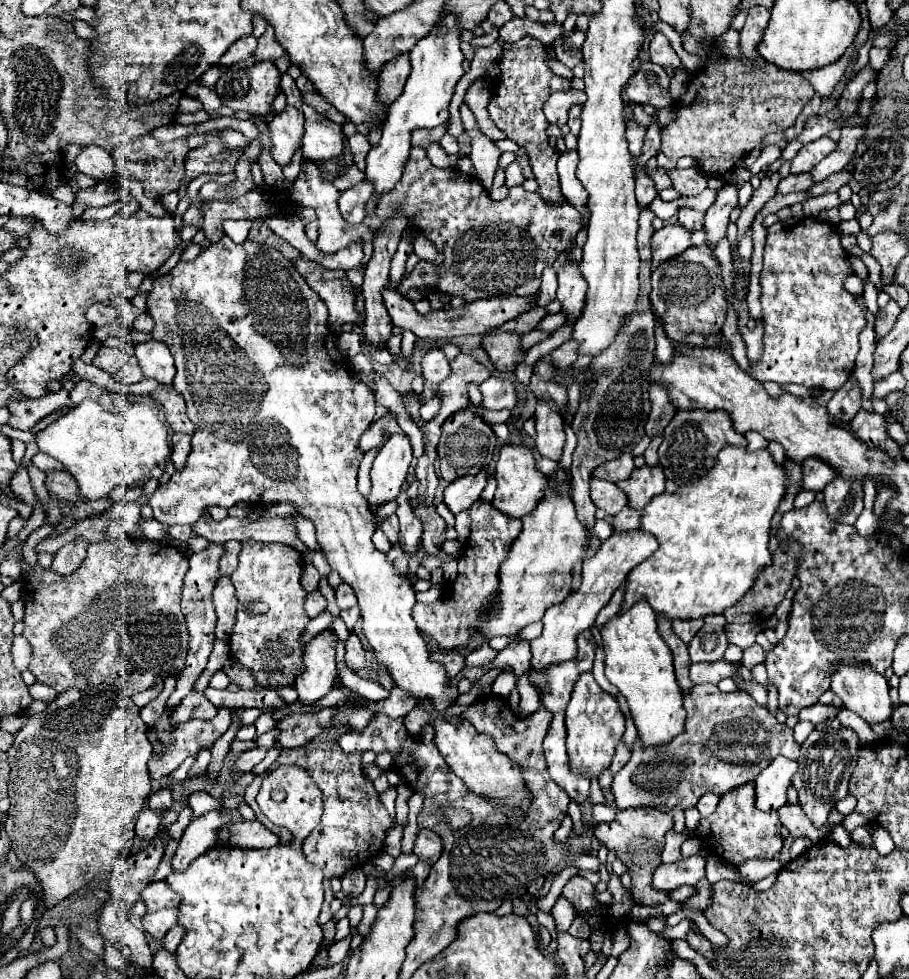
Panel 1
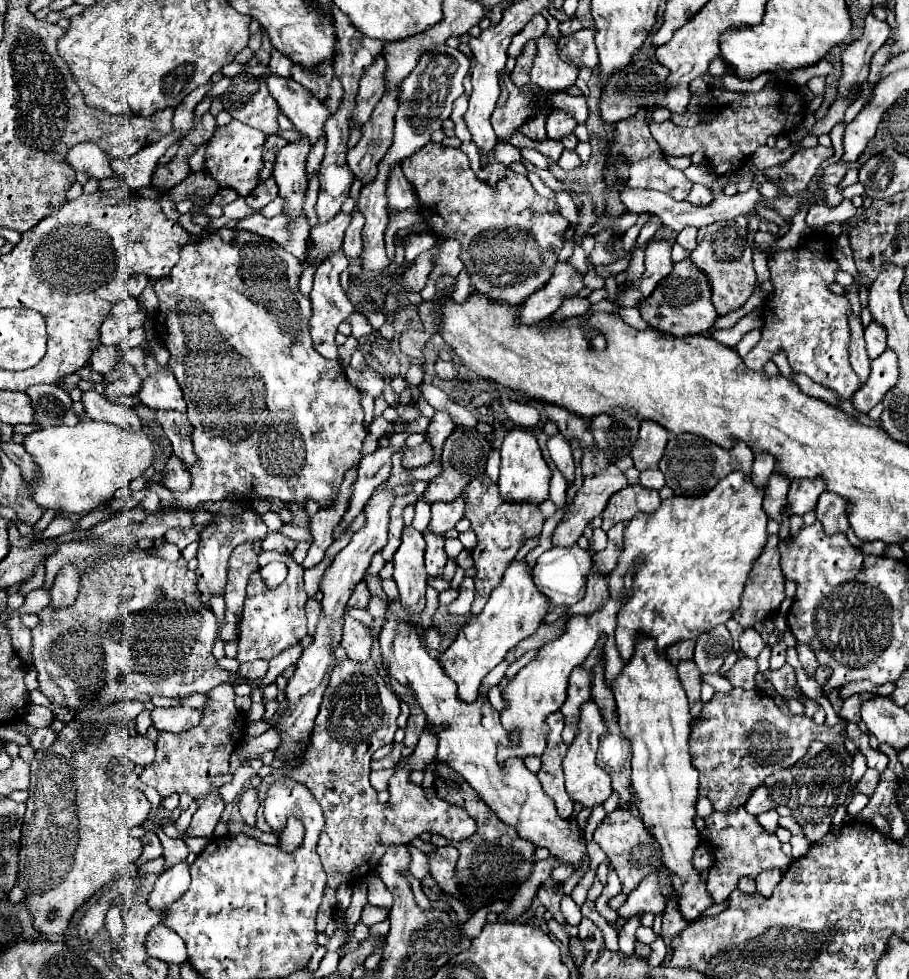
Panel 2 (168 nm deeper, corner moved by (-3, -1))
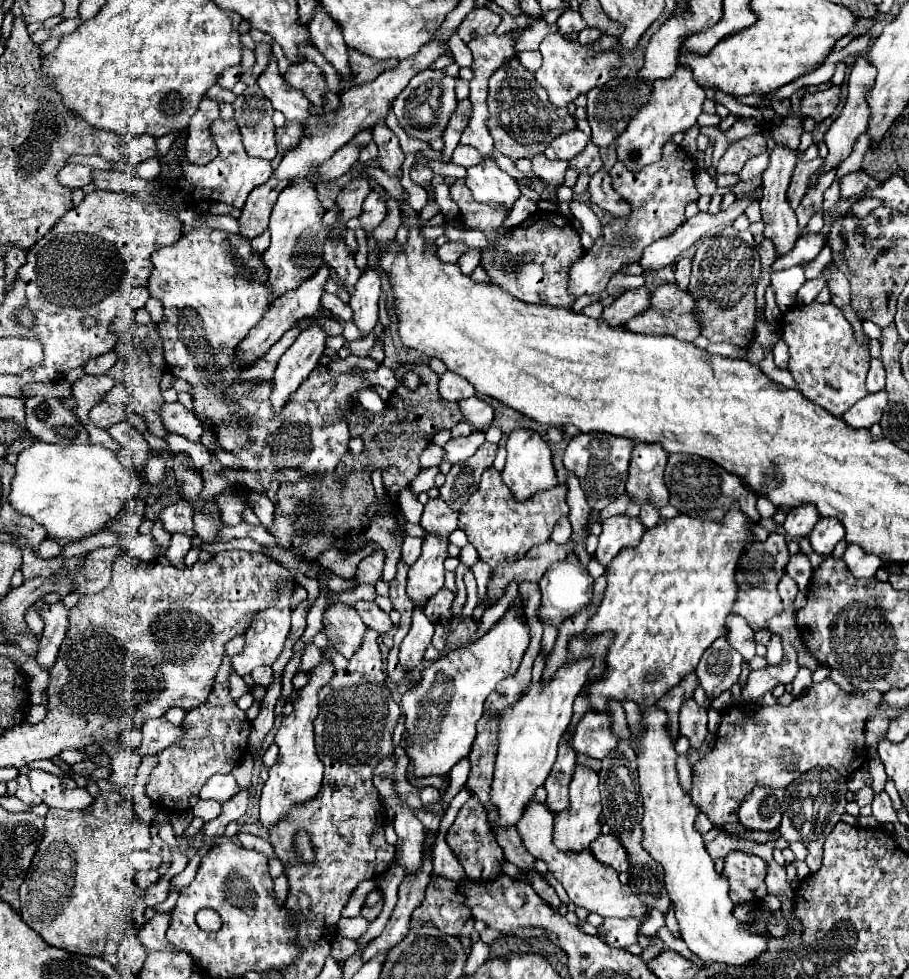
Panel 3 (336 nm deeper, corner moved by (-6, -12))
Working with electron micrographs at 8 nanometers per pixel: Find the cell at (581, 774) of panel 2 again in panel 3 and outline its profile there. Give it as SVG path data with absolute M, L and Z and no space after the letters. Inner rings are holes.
M577 765L569 783L569 801L571 807L565 813L557 815L557 823L555 823L555 843L561 845L561 849L585 849L589 847L589 843L601 833L601 825L605 823L603 811L601 811L601 797L599 797L599 789L597 789L597 773L587 767L587 765Z

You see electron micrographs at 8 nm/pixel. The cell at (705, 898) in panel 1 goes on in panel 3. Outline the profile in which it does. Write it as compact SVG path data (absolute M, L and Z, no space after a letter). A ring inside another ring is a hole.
M731 851L725 857L723 877L729 881L729 897L733 903L755 903L767 895L765 887L767 861L743 851Z

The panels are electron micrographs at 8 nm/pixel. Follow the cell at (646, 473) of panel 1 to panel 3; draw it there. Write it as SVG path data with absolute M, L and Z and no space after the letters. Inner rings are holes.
M615 515L605 519L595 557L601 565L609 565L623 547L635 547L641 541L643 533L645 527L641 525L639 517L631 519L627 515Z

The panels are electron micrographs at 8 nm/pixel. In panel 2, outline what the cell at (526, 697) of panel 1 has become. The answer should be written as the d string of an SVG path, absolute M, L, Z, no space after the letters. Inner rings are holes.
M530 650L530 652L522 654L516 662L512 662L512 664L510 664L510 668L506 670L506 678L508 678L508 680L510 680L510 678L514 678L514 674L518 674L518 670L522 670L528 662L532 662L532 658L536 658L536 650L534 650L534 652Z

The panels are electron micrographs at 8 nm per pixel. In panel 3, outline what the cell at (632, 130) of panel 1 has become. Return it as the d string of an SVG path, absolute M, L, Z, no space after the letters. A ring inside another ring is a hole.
M665 143L663 155L657 163L651 163L639 171L629 171L619 159L611 169L613 189L633 205L635 213L627 219L615 219L603 227L601 237L597 243L577 259L569 269L569 293L573 297L581 295L599 295L605 291L609 279L615 271L619 271L627 263L635 263L641 259L641 253L653 241L673 233L685 221L685 207L699 199L693 177L695 177L695 163L685 153L683 147Z

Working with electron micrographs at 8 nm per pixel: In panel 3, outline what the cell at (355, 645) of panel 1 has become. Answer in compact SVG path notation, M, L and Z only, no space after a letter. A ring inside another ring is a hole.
M331 605L325 609L323 623L327 629L327 637L337 643L337 651L349 659L361 647L363 635L367 633L367 625L355 613L353 605Z

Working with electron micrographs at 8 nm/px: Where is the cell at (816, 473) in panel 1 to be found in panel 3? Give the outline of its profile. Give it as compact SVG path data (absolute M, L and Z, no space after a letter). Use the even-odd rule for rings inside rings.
M799 505L795 509L789 509L787 519L783 523L785 533L791 539L807 537L811 533L811 529L815 527L815 523L819 521L819 513L815 509L817 509L815 505Z

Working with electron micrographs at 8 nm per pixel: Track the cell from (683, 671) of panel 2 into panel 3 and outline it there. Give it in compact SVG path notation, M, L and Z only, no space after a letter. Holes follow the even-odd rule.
M687 699L679 711L679 731L689 737L691 747L699 747L707 735L707 709Z

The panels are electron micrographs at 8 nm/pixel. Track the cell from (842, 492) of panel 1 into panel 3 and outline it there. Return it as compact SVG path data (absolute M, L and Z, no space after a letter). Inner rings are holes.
M821 517L815 525L815 529L809 535L811 547L815 553L831 553L835 545L845 537L845 529L839 519L835 517Z

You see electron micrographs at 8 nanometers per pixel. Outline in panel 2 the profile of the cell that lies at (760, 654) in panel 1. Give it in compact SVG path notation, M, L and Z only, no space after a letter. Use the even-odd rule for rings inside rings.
M744 628L738 644L740 644L740 650L742 650L748 658L756 658L756 656L764 650L764 646L766 646L764 640L760 638L760 634L758 634L754 628Z

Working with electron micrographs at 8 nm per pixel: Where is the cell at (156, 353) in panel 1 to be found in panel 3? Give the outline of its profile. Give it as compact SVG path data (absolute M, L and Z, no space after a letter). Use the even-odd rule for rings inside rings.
M175 401L175 403L163 403L159 415L161 415L163 425L165 425L167 431L179 433L179 435L187 437L189 441L199 441L199 437L203 433L201 421L195 417L193 411L189 411L187 407L183 407L179 401Z

